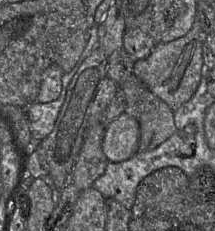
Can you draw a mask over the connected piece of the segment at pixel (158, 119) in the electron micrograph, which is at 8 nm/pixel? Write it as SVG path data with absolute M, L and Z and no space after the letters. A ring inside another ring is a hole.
M135 75L118 85L125 94L124 113L134 117L140 128L138 152L149 151L175 132L174 110L156 97Z

